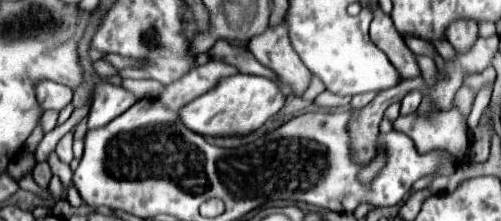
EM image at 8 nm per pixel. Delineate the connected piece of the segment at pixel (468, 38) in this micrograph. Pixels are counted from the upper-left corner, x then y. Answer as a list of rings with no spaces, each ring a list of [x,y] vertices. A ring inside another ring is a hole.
[[[469,19],[453,21],[447,27],[447,39],[457,51],[469,51],[469,47],[473,45],[473,39],[477,39],[477,35],[479,35],[479,27],[475,21],[469,21]]]

